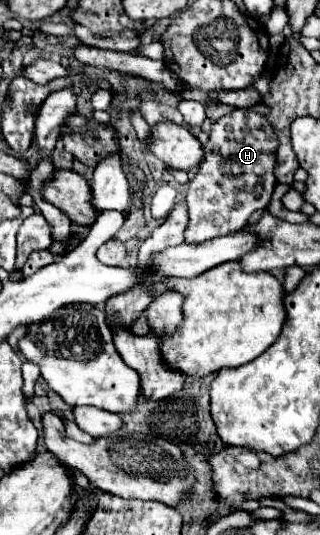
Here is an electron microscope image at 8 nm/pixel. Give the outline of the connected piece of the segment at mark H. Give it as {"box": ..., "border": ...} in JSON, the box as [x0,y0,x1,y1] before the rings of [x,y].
{"box":[186,109,278,243],"border":[[[234,109],[222,115],[216,123],[212,123],[212,131],[208,143],[204,145],[204,159],[198,165],[198,173],[190,181],[188,187],[188,207],[190,207],[190,225],[186,229],[186,243],[202,243],[220,235],[234,233],[248,223],[248,217],[258,211],[266,209],[276,187],[274,165],[276,165],[276,149],[278,137],[272,125],[266,121],[264,115],[252,109]]]}

